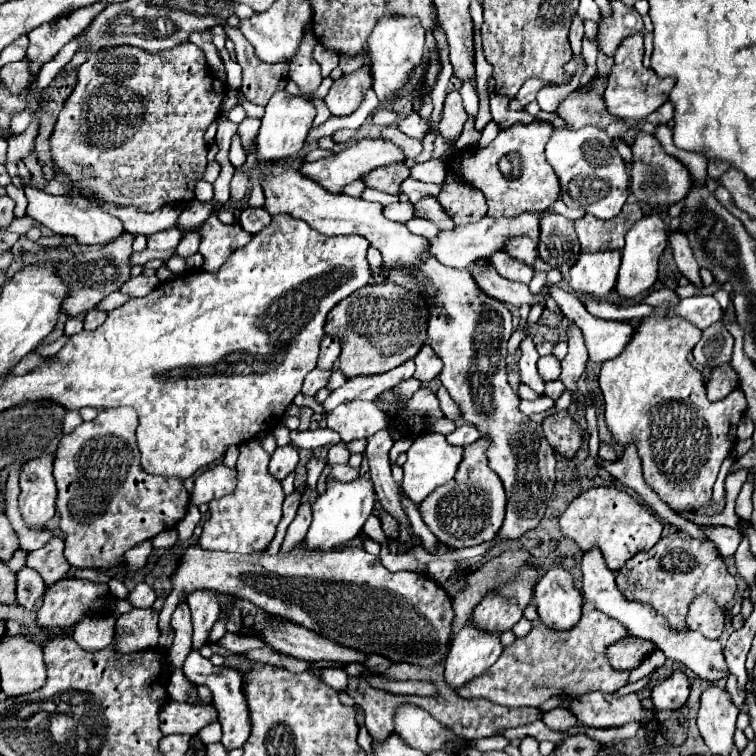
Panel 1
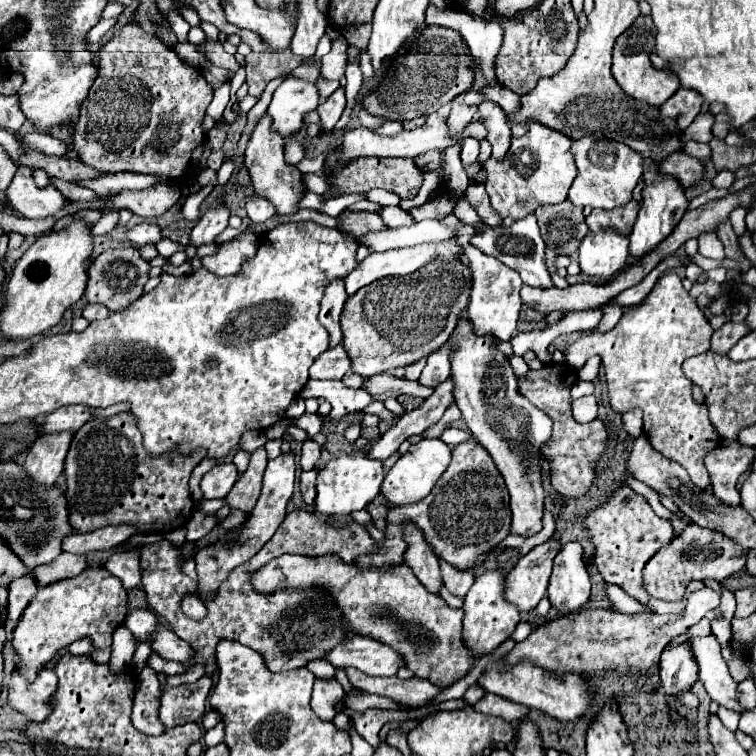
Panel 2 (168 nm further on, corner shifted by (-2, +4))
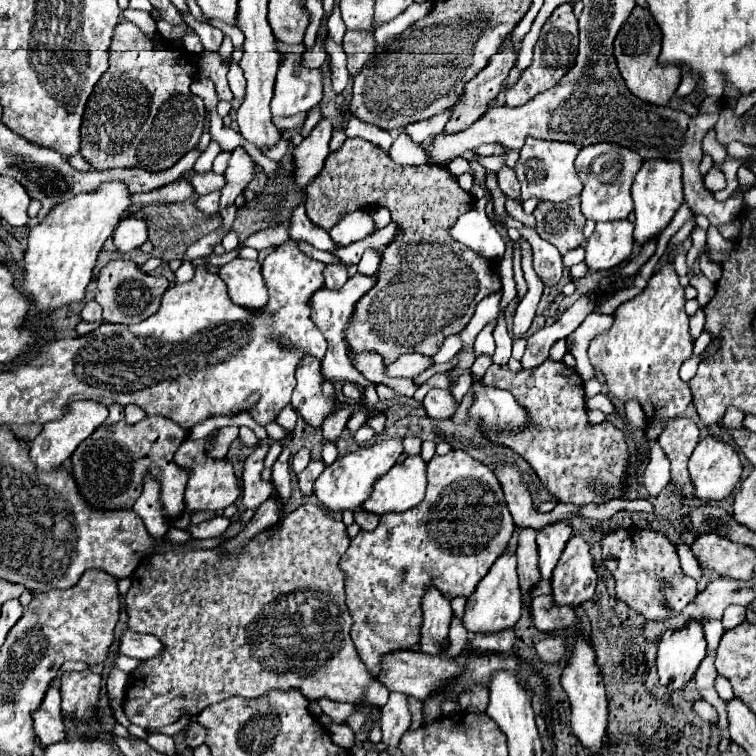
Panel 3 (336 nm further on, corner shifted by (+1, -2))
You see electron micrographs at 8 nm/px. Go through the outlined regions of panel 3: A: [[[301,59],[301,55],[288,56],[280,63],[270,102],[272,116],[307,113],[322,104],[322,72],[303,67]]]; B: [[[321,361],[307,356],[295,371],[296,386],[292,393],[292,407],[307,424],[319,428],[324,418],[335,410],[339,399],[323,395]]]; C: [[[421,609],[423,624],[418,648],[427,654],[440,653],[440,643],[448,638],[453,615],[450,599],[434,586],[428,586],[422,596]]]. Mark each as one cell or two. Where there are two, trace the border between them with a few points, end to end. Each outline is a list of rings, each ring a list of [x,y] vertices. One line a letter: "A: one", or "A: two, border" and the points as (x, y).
A: one
B: one
C: one

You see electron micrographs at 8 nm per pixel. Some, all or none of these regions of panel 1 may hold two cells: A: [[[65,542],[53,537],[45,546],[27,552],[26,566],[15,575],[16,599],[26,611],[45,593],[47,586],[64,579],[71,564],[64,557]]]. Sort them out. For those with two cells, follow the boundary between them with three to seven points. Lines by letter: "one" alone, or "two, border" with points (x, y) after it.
A: two, border (26, 566), (31, 567), (46, 586)

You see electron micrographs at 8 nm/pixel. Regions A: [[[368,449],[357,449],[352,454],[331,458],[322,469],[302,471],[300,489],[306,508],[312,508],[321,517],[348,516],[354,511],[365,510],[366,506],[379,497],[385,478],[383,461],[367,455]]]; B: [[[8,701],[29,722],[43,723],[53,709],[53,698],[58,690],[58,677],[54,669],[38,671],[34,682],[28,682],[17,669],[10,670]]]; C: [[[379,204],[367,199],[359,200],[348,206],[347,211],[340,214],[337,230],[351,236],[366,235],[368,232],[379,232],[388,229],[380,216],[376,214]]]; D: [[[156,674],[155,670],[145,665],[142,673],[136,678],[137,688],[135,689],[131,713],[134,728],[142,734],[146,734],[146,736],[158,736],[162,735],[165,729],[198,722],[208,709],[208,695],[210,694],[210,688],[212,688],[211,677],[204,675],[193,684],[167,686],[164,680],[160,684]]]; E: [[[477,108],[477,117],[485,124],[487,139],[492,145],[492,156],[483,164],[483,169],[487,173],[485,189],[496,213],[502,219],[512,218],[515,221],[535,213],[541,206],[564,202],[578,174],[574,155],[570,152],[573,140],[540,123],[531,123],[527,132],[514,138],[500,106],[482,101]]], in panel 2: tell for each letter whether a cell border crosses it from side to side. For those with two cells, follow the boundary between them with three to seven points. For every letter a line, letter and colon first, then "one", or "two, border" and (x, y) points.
A: two, border (319, 470), (315, 478), (316, 493), (313, 500), (313, 508)
B: one
C: two, border (347, 211), (361, 211), (375, 212)
D: two, border (160, 684), (161, 695), (159, 699), (158, 721), (165, 728)
E: two, border (511, 137), (505, 157), (502, 160), (496, 160), (491, 157)

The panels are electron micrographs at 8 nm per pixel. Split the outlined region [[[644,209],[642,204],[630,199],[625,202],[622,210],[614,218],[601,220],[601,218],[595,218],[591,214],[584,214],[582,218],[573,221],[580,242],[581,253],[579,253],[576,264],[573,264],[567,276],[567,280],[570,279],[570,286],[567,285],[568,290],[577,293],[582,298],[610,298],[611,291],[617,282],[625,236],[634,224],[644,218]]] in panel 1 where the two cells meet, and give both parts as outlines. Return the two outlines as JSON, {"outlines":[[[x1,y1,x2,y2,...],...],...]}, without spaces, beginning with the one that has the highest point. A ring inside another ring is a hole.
{"outlines":[[[628,200,617,216,608,220,584,214,573,221,581,253,622,251,628,230,644,218,642,204]],[[602,251,591,253,579,253,576,264,573,264,567,280,570,279,568,290,577,295,598,299,607,299,611,296,611,291,615,288,617,276,621,264,621,251]]]}

